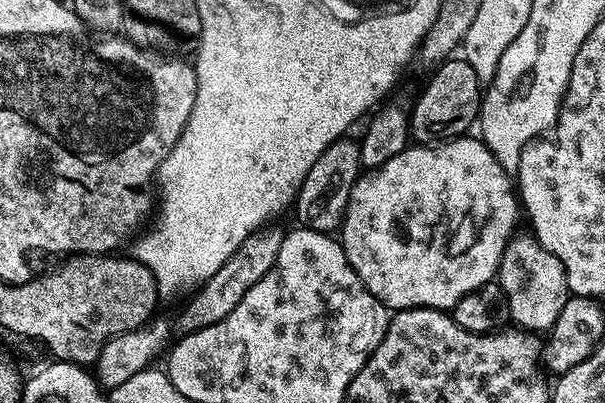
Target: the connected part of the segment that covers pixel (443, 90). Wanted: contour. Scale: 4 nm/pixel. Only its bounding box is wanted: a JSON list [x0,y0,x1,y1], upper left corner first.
[410,56,482,144]

